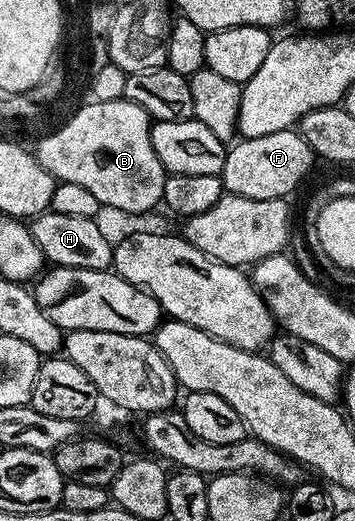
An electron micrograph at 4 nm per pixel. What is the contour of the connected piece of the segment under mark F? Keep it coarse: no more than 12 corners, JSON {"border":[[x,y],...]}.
{"border":[[296,128],[238,140],[226,194],[285,199],[315,162]]}

